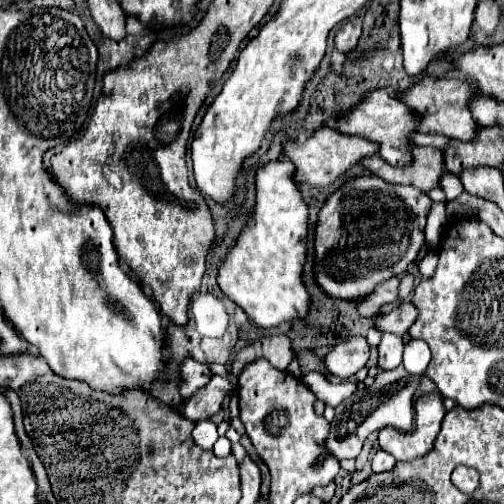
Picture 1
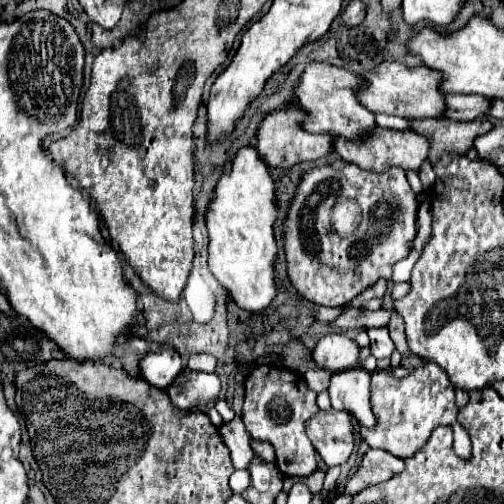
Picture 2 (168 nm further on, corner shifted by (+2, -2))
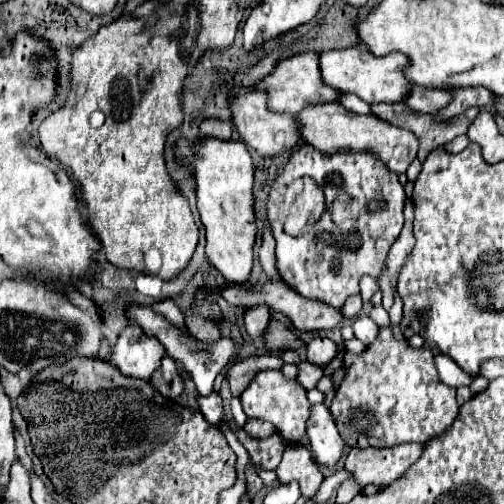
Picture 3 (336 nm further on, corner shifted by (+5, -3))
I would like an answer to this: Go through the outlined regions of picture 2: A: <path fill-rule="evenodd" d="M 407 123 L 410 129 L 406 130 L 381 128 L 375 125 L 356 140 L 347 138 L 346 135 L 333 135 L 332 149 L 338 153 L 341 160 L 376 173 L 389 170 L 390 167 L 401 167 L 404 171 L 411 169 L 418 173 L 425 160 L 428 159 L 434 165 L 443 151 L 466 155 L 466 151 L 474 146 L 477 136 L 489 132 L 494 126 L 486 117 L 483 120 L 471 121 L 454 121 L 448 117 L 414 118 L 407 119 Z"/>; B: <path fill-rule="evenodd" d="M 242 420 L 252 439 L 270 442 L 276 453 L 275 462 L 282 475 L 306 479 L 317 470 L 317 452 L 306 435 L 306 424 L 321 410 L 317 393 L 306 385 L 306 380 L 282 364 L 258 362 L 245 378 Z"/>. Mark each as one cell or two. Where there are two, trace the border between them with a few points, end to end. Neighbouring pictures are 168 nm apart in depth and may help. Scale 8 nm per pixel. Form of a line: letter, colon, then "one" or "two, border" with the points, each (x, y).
A: two, border (410, 129), (426, 138), (429, 145), (428, 158)
B: one

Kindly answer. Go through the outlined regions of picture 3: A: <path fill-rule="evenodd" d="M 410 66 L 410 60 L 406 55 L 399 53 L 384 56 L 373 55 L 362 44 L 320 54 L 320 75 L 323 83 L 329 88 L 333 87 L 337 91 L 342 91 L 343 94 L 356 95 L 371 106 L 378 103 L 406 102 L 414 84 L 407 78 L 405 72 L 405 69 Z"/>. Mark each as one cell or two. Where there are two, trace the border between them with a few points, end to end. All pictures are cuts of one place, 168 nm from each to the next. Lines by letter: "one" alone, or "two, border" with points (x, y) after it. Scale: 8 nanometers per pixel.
A: one

